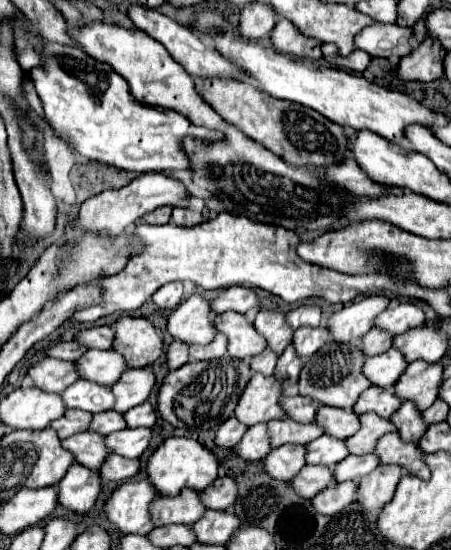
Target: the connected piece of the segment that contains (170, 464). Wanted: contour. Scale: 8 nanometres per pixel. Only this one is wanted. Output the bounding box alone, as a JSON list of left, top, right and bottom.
[148,438,218,496]

